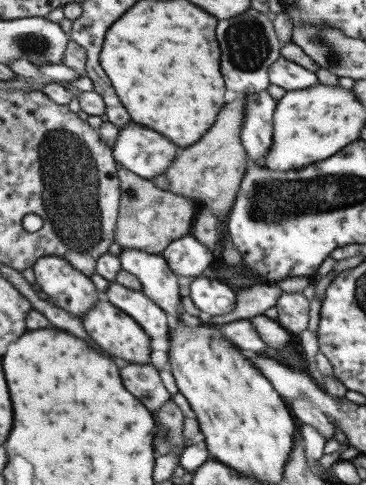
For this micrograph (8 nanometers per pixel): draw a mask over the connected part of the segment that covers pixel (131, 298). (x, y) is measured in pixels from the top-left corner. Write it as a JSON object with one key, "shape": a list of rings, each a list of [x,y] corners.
{"shape":[[[115,281],[110,282],[104,293],[107,301],[130,315],[152,339],[168,338],[167,315],[142,291],[137,291]]]}

